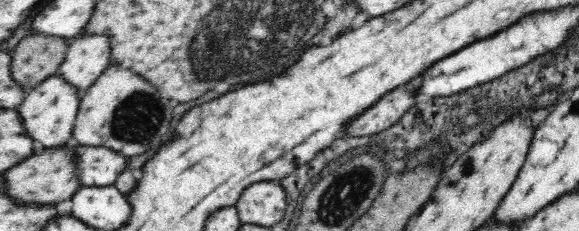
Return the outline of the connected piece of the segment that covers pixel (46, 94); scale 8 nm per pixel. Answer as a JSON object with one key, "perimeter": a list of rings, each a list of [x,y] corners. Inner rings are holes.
{"perimeter":[[[57,73],[29,89],[17,112],[22,115],[24,129],[34,141],[42,143],[44,147],[64,146],[72,142],[72,131],[76,123],[80,97],[80,91],[77,91],[71,83],[66,83]]]}

